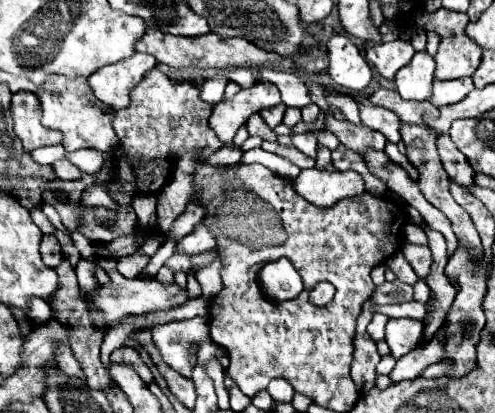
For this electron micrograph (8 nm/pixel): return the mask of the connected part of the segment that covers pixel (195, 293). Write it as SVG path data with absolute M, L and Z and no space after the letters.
M192 272L188 273L186 288L187 288L187 297L189 299L196 298L202 295L201 285L195 278L195 274Z

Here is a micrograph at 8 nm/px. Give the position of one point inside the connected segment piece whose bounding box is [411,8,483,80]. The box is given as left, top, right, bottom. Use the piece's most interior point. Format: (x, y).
(458, 56)

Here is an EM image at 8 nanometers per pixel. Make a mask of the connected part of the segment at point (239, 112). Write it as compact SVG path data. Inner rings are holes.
M261 80L255 86L237 92L235 98L219 102L209 116L209 128L217 134L221 144L227 146L231 144L239 126L243 126L255 112L277 104L281 104L279 88Z

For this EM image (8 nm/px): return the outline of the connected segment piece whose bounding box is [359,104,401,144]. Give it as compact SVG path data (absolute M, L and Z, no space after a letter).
M361 104L361 120L365 126L381 132L389 142L399 144L401 136L399 136L399 118L395 116L395 112L387 112L385 108L379 106L367 106Z

